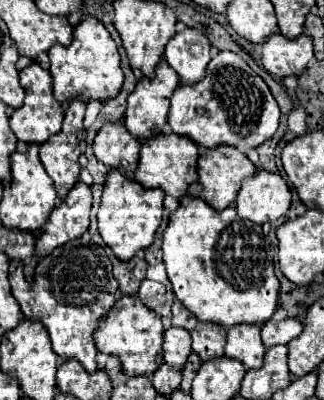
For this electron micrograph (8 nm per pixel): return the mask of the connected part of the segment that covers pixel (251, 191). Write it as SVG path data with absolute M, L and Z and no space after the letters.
M260 170L242 182L236 198L236 210L240 218L254 224L264 224L284 218L290 202L292 194L282 176Z

